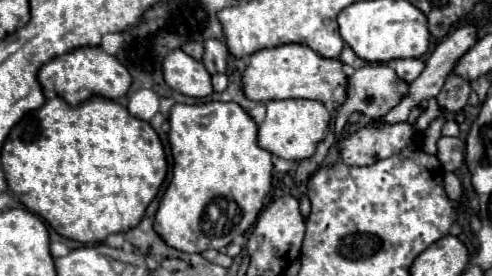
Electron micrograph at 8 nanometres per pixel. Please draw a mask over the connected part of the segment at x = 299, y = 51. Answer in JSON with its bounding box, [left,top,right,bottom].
[242,44,346,106]

